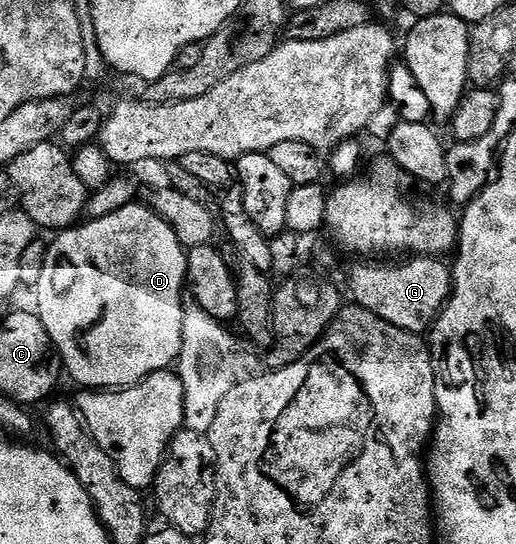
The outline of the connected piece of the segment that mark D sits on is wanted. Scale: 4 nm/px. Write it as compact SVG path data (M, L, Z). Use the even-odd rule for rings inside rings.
M133 204L114 212L110 216L93 218L83 224L77 224L67 230L61 230L51 239L48 256L45 262L42 282L34 290L36 296L35 309L38 311L42 324L46 324L46 332L50 332L52 343L60 354L63 369L77 382L80 388L106 390L109 388L127 388L135 386L143 378L149 378L154 372L167 370L180 357L182 348L182 322L184 320L184 300L186 297L186 279L188 277L188 255L178 240L174 228L153 212L151 205Z

